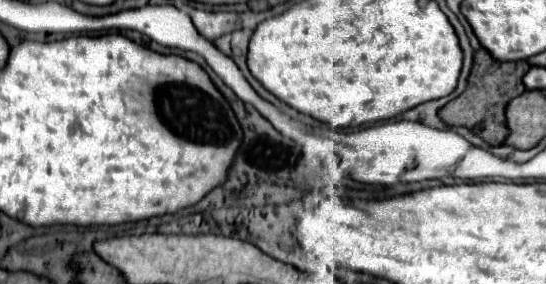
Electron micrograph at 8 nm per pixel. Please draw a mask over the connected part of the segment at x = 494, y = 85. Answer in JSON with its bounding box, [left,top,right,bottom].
[439,48,529,146]

